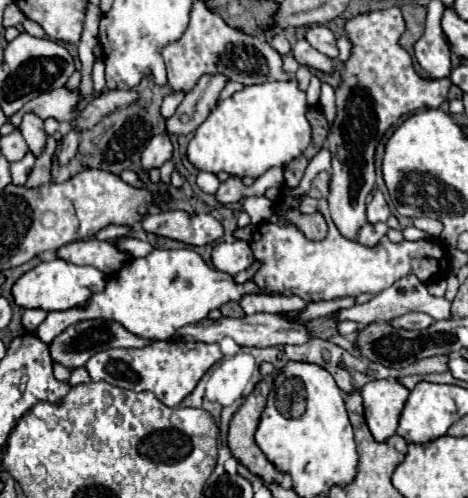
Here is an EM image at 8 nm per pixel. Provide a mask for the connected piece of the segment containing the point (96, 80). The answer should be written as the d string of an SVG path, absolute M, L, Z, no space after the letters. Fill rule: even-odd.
M95 59L95 65L93 65L93 85L97 87L97 91L103 91L105 89L105 75L103 75L103 61L101 59Z

